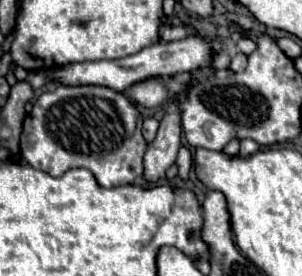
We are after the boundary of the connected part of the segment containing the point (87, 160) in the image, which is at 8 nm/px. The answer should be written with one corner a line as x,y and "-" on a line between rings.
55,85
51,91
45,91
35,103
31,113
23,123
21,133
21,157
33,165
49,173
51,177
63,175
67,169
85,167
89,169
101,187
119,187
129,185
143,175
143,155
147,143
141,135
141,115
137,107
123,95
115,93
109,87
99,85

